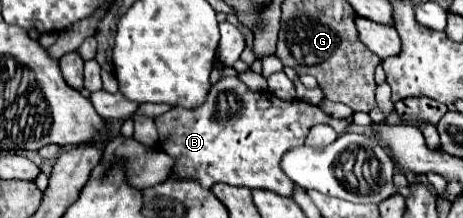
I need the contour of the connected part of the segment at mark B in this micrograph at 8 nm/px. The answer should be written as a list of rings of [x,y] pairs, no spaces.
[[[225,77],[215,87],[211,87],[205,103],[197,109],[185,109],[175,107],[159,117],[155,117],[155,125],[159,129],[159,147],[177,159],[177,165],[171,173],[171,177],[179,179],[197,179],[203,189],[211,189],[215,183],[227,183],[247,189],[267,189],[281,197],[293,197],[295,183],[283,173],[281,169],[281,157],[305,143],[305,137],[309,129],[317,123],[331,125],[339,135],[343,135],[349,127],[349,121],[333,119],[323,113],[323,109],[309,105],[305,101],[283,101],[275,97],[273,93],[255,93],[247,89],[245,83],[241,83],[237,77]]]

